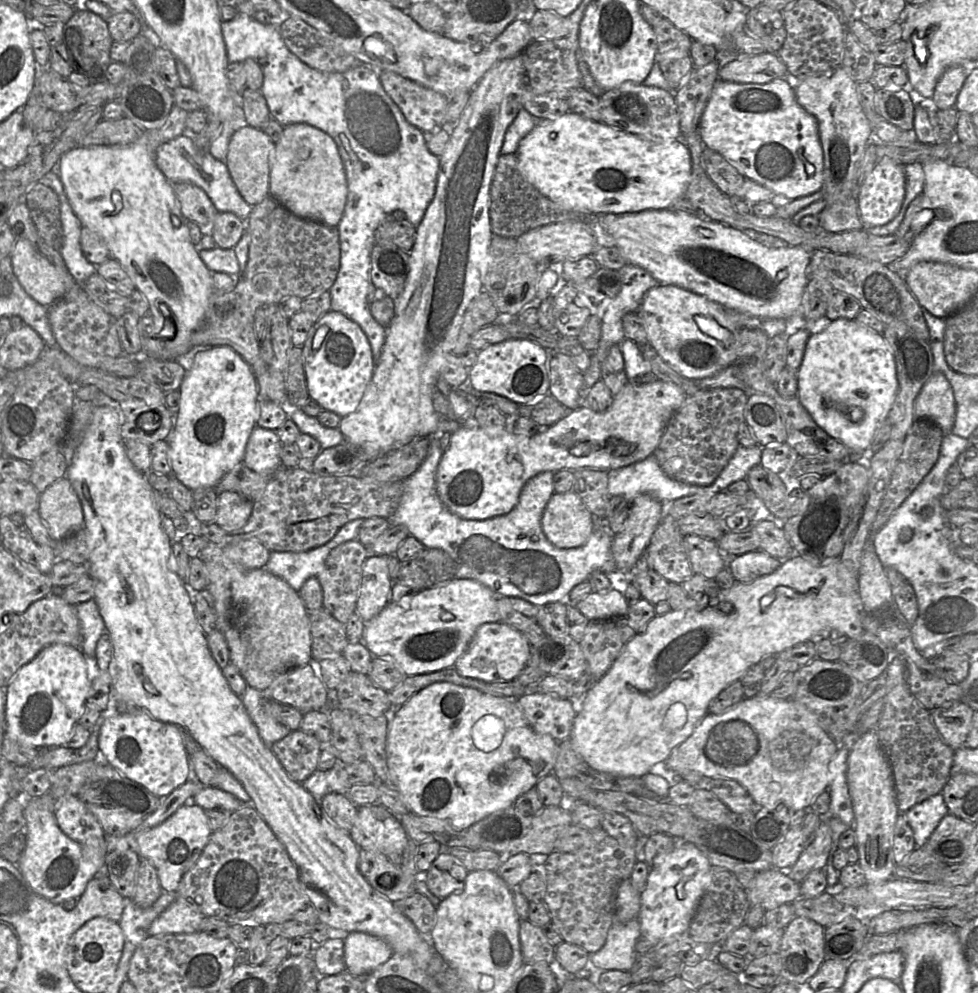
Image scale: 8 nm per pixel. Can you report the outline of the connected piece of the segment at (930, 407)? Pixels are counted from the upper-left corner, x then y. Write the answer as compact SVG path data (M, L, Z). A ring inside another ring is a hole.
M934 371L915 400L915 419L928 419L936 423L944 434L949 434L956 419L953 388L940 371Z

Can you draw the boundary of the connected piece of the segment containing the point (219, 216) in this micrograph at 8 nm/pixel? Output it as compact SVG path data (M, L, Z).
M218 212L209 226L209 233L216 246L223 249L234 248L245 230L245 222L231 212Z

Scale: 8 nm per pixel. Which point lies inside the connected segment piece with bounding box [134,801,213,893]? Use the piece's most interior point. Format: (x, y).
(172, 847)

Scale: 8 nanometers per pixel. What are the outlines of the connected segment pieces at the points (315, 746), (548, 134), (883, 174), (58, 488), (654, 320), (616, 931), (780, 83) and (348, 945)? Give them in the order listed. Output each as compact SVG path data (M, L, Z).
M301 729L291 731L270 748L296 782L303 783L318 769L322 743L314 735Z
M568 112L560 117L554 119L539 120L538 124L529 132L519 143L516 151L519 169L526 179L534 185L543 195L550 198L553 202L560 205L564 209L572 212L590 213L594 215L614 213L632 213L647 209L663 209L668 208L675 200L684 196L687 184L691 175L691 156L689 149L685 142L680 139L673 141L653 141L635 134L628 133L608 126L602 122L587 119L574 112Z
M888 157L879 158L863 181L857 202L865 228L885 225L899 213L905 197L904 166Z
M66 476L40 493L38 511L56 541L63 540L84 527L80 499Z
M659 284L645 294L640 305L642 323L649 345L681 376L690 380L711 377L736 362L740 352L740 328L732 321L732 312L722 305L674 284Z
M638 919L625 923L614 921L604 945L594 953L588 953L588 960L602 970L630 971L638 954L635 943L641 936Z
M785 78L764 84L717 81L700 118L698 132L705 147L720 153L742 175L766 186L775 195L793 200L824 186L824 155L817 120L799 105Z
M348 932L344 939L344 963L353 976L368 975L393 953L385 940L365 932Z

